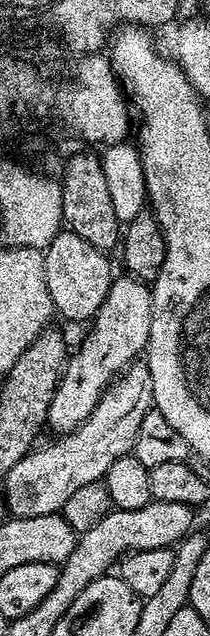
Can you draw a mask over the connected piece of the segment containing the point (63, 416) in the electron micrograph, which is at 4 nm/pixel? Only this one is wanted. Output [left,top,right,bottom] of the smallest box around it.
[47,276,151,436]

